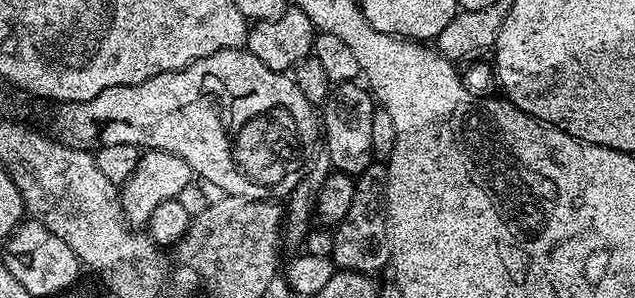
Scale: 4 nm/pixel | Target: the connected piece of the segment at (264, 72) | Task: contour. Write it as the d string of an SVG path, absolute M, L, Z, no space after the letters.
M239 47L210 53L210 57L180 71L158 73L133 87L102 89L88 103L62 103L55 109L55 138L68 147L92 151L110 145L134 145L137 149L169 151L190 165L193 176L218 185L225 195L247 199L280 201L291 195L318 147L318 115L312 112L314 104L302 97L295 78L262 65L258 57Z

